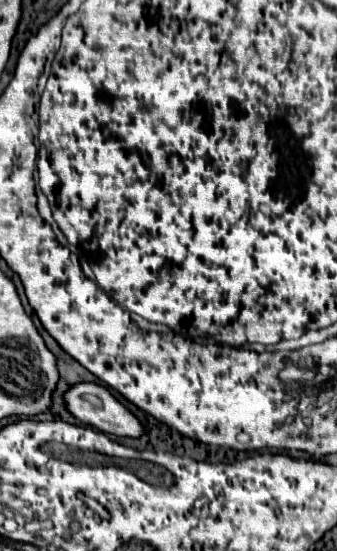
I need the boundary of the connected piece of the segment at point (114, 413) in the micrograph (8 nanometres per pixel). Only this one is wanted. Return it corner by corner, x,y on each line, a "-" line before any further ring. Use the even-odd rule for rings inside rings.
78,384
66,392
68,410
84,424
98,428
104,434
140,438
144,426
124,408
104,386

